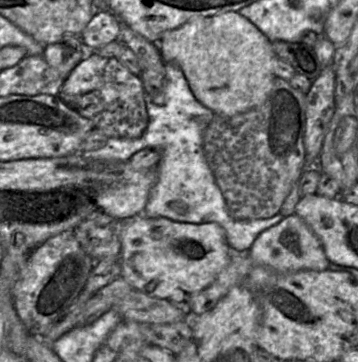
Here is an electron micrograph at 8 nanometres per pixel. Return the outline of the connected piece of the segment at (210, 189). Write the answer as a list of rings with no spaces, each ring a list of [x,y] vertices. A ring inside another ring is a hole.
[[[166,63],[166,83],[161,94],[152,97],[145,92],[149,123],[139,138],[108,137],[103,148],[85,151],[86,158],[108,163],[126,162],[145,148],[160,152],[157,180],[152,187],[143,215],[148,218],[168,218],[175,222],[202,224],[215,222],[226,233],[232,252],[245,253],[256,238],[285,217],[280,213],[271,218],[236,220],[228,212],[225,199],[204,154],[204,133],[215,113],[201,104],[192,93],[183,71],[175,63]]]

